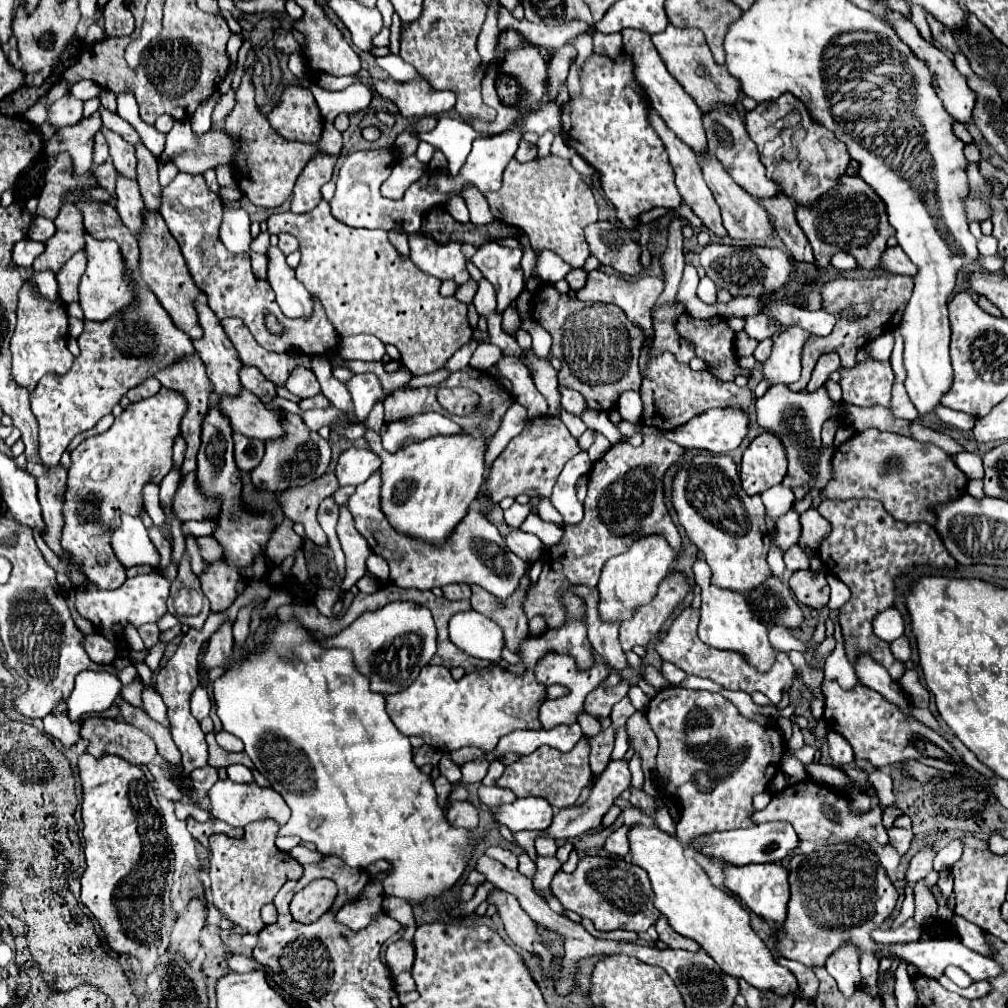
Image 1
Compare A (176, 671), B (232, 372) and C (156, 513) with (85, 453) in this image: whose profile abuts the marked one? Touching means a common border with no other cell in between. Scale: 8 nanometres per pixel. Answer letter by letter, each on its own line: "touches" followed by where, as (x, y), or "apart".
A: apart
B: apart
C: touches (143, 496)

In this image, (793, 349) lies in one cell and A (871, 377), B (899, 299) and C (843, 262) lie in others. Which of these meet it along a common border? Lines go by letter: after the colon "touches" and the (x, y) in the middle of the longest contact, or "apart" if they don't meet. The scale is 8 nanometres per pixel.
A: apart
B: touches (800, 361)
C: apart

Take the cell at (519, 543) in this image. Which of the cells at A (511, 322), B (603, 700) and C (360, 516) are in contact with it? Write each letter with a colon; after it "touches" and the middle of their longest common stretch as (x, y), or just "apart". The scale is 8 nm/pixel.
A: apart
B: apart
C: touches (512, 551)

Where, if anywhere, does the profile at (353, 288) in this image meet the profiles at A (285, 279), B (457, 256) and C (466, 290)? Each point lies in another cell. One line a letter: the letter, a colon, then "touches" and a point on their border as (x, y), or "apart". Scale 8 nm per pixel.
A: touches (301, 283)
B: touches (423, 270)
C: touches (460, 301)

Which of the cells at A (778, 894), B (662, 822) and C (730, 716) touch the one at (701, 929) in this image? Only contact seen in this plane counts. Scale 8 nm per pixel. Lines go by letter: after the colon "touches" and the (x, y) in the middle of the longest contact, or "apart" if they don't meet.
A: touches (738, 899)
B: touches (665, 832)
C: touches (680, 841)

